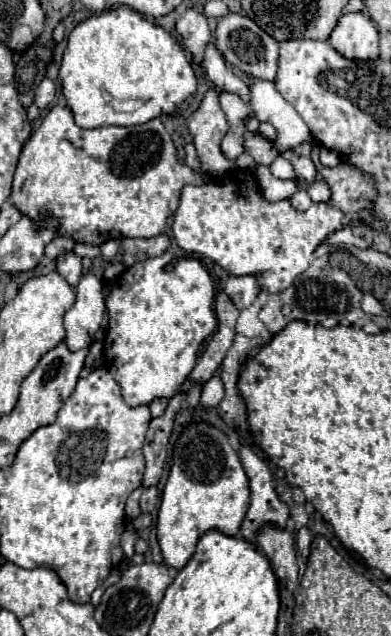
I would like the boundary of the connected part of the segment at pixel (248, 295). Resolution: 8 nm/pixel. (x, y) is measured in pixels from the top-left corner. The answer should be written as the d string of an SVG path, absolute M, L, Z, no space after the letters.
M228 275L222 281L218 281L216 289L226 291L226 295L230 295L230 299L234 299L234 305L238 307L238 311L244 311L246 307L250 307L260 293L256 277L252 277L252 275L244 275L244 277Z

